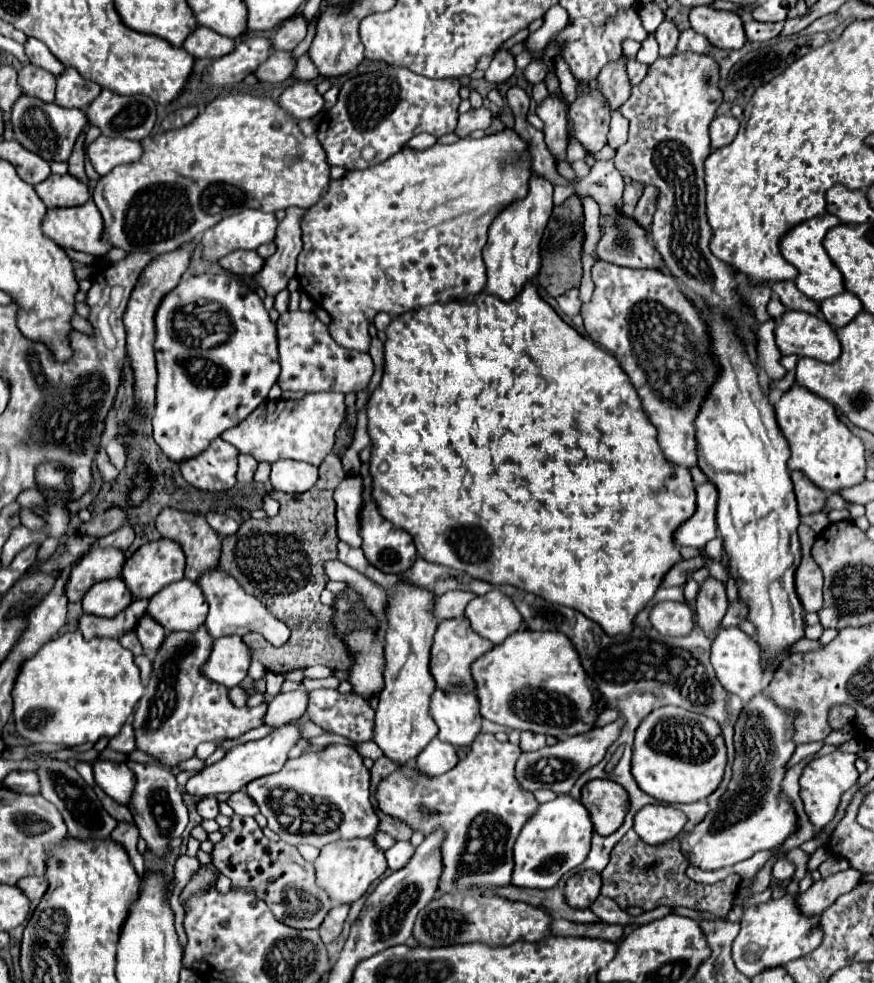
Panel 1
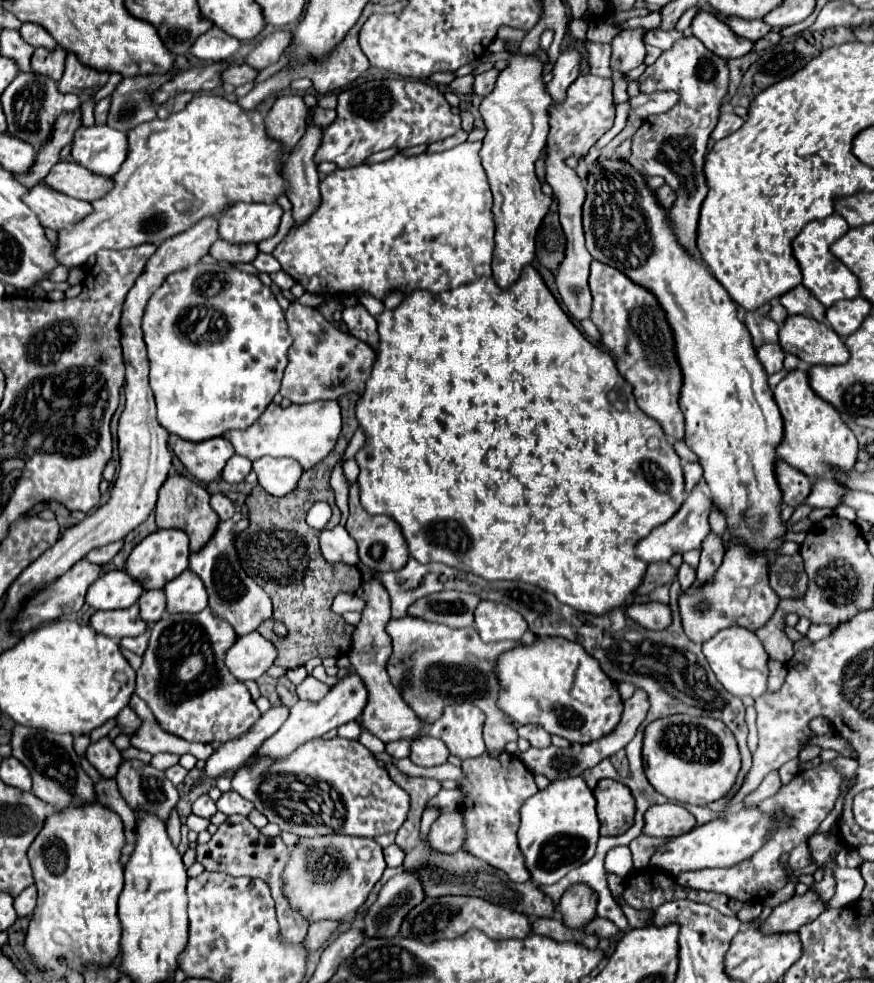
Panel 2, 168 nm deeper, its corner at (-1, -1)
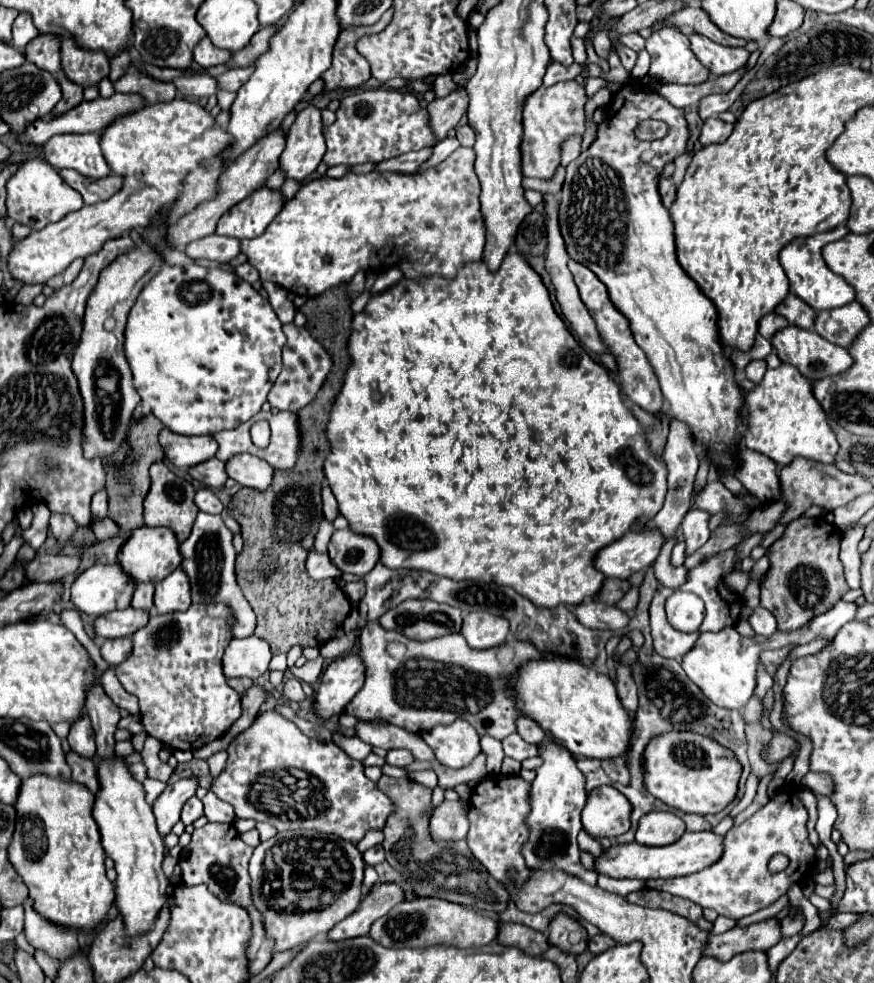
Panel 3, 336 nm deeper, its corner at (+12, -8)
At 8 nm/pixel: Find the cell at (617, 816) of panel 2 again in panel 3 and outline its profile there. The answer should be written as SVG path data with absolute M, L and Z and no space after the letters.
M603 785L587 795L581 819L583 819L583 829L591 837L615 839L629 829L631 825L629 815L631 815L631 805L627 797L619 793L615 787Z

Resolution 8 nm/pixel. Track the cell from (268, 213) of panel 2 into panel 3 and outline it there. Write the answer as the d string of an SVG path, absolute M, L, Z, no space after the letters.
M267 187L255 191L245 201L231 207L217 223L217 235L235 239L259 237L267 225L281 211L283 199L279 191L269 191Z

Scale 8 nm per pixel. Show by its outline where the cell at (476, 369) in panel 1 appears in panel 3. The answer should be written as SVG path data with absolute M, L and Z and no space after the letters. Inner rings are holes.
M515 249L507 253L495 275L479 261L465 265L451 281L439 277L425 277L421 281L401 279L395 287L371 297L365 309L353 317L349 353L353 363L327 423L331 453L325 459L325 477L339 503L339 513L349 521L349 527L355 533L373 537L381 547L381 563L391 569L425 569L455 581L495 581L497 585L513 587L519 595L545 609L559 605L575 607L585 599L595 599L595 593L603 587L605 575L595 569L597 553L621 539L635 523L643 525L651 521L663 507L667 493L667 469L663 459L649 449L645 429L627 409L619 385L609 371L593 361L575 341L563 319L555 313L541 277ZM571 549L581 551L575 561L571 559ZM549 557L555 557L555 565L547 571L545 563Z

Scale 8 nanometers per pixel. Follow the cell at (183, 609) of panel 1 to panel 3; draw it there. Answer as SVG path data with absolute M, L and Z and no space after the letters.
M181 567L155 585L155 609L159 613L187 611L189 605L191 605L189 579Z

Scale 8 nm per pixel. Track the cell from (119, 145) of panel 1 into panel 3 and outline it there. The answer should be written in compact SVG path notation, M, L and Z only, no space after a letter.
M55 135L45 143L45 159L55 169L75 169L77 173L93 179L107 177L109 165L101 153L101 135Z

